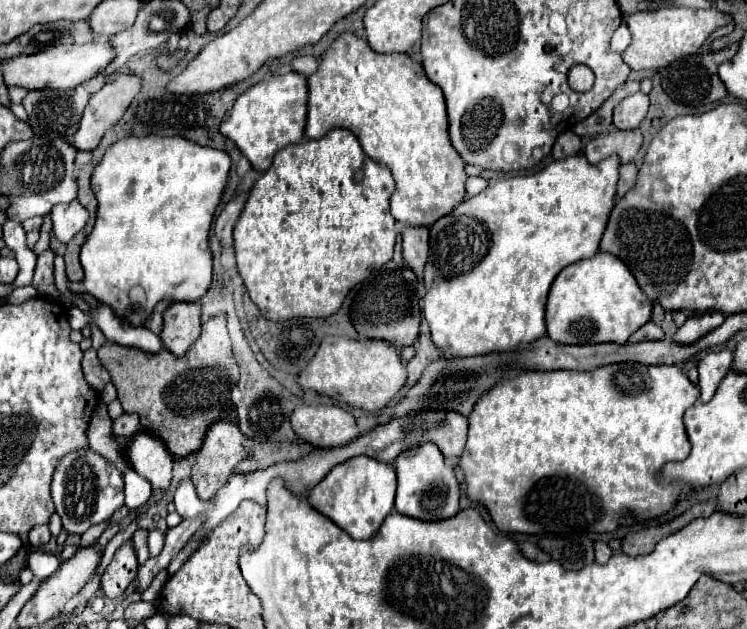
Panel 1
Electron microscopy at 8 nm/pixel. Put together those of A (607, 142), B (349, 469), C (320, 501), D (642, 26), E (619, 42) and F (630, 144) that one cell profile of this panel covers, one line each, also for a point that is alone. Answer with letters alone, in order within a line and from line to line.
A F
B C
D
E

